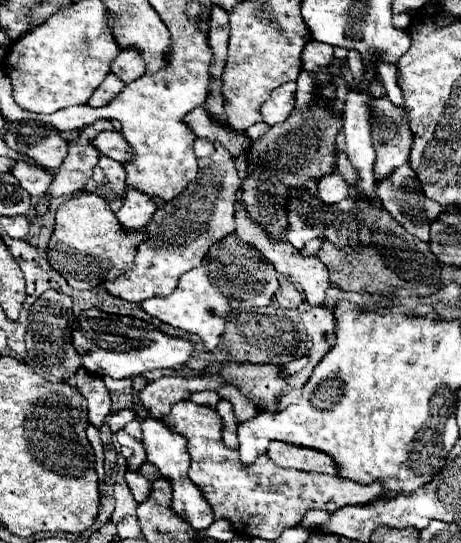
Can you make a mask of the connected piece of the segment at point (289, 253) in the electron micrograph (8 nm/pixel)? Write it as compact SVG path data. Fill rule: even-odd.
M237 200L237 208L235 208L235 222L237 222L237 230L235 234L247 242L247 244L253 244L259 252L263 252L263 256L275 266L275 270L279 274L285 274L287 278L291 278L293 282L299 282L299 290L303 292L303 296L307 298L307 302L311 306L323 306L325 304L325 290L329 286L329 274L327 274L327 268L325 264L317 258L317 256L311 256L305 260L305 256L301 256L301 252L297 248L293 248L291 244L287 244L287 240L275 240L267 234L267 230L263 230L263 226L259 226L255 220L251 220L245 212L245 204L241 200Z

